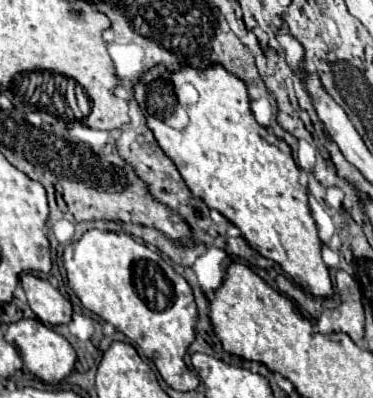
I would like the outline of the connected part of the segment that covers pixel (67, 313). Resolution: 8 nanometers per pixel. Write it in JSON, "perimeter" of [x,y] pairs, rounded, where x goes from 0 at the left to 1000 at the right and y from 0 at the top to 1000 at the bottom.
{"perimeter":[[[80,686],[54,691],[54,716],[70,731],[70,751],[80,776],[113,812],[129,817],[166,817],[193,802],[193,766],[182,751],[161,741],[123,701],[102,701]]]}

